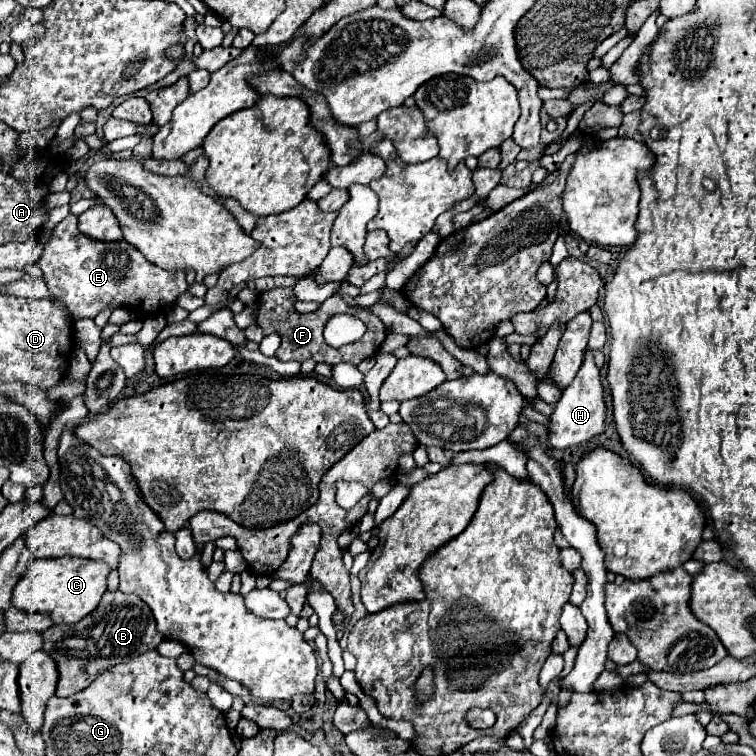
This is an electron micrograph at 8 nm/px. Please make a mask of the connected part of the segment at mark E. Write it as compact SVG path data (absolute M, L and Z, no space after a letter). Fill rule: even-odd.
M73 213L55 227L37 263L49 293L63 301L75 319L97 317L105 307L127 307L149 317L161 309L169 309L175 299L189 289L185 273L157 269L157 265L145 261L141 251L133 249L127 241L97 241L83 235L77 227L77 215Z

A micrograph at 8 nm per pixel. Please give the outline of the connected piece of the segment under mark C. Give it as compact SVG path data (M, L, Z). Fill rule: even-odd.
M61 557L61 559L33 559L27 571L21 575L13 587L11 605L27 613L43 613L55 625L77 623L89 615L101 601L107 591L109 565L103 561L79 559L79 557Z

